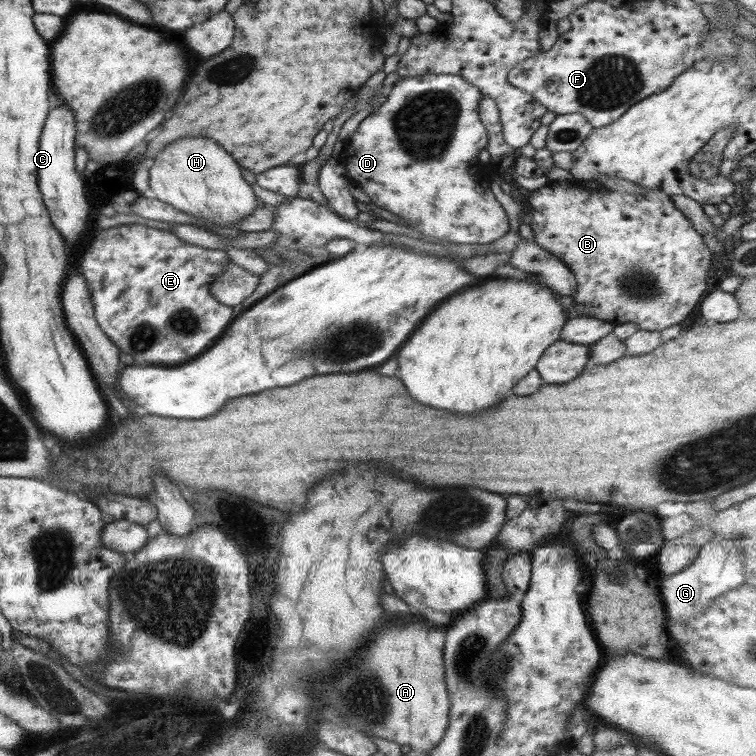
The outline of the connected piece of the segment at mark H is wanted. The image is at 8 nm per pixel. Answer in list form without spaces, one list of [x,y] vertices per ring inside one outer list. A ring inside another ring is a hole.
[[[181,138],[165,146],[148,168],[149,189],[155,199],[207,225],[229,227],[241,223],[257,207],[251,186],[243,180],[240,166],[213,140]]]

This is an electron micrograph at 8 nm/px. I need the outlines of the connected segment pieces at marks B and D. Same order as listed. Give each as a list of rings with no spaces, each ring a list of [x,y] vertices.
[[[573,180],[573,183],[567,188],[560,188],[559,185],[548,181],[547,184],[538,190],[526,193],[526,201],[529,204],[527,214],[530,215],[529,226],[533,230],[533,243],[537,244],[549,255],[553,255],[557,260],[560,260],[573,273],[577,288],[571,299],[575,304],[584,306],[586,310],[584,312],[585,315],[597,317],[597,320],[603,320],[603,322],[613,326],[632,323],[636,325],[637,330],[659,332],[685,320],[687,313],[699,302],[699,298],[706,294],[707,272],[712,266],[711,257],[713,259],[715,255],[706,248],[703,241],[701,241],[702,236],[695,232],[690,221],[673,206],[669,196],[665,195],[665,193],[657,189],[643,189],[643,195],[621,195],[617,192],[607,191],[602,186],[599,186],[599,189],[595,191],[586,190],[585,182],[581,181]]]
[[[422,74],[410,77],[401,77],[395,81],[386,96],[385,101],[363,118],[355,131],[345,140],[345,149],[339,154],[339,160],[346,166],[349,181],[361,189],[372,204],[403,219],[413,230],[423,236],[431,236],[450,243],[476,247],[493,243],[501,236],[508,234],[508,219],[499,202],[490,192],[491,178],[484,173],[482,163],[477,160],[477,154],[486,148],[486,132],[478,117],[477,107],[482,94],[472,84],[463,80],[461,76],[444,74]]]

